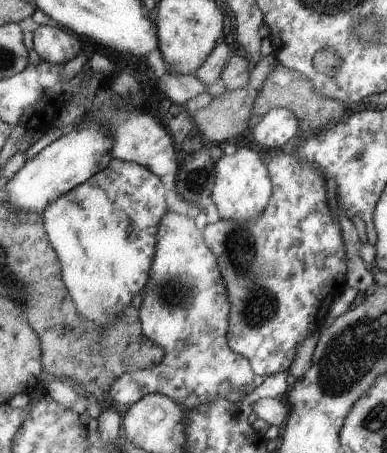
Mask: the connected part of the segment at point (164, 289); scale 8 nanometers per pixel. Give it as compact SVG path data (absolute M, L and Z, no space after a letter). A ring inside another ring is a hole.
M168 211L158 229L157 249L146 289L142 293L139 319L148 339L164 348L163 361L154 367L124 374L112 385L108 402L119 408L134 405L148 394L164 394L188 410L220 398L240 401L254 391L254 368L247 356L230 349L227 342L230 304L225 281L218 271L216 257L205 244L194 219Z

